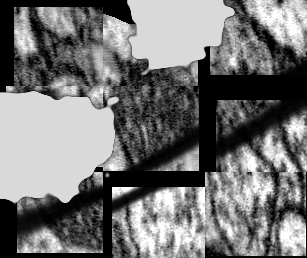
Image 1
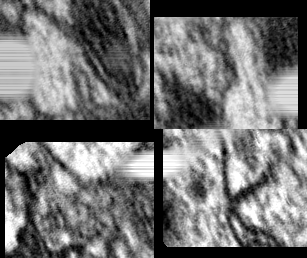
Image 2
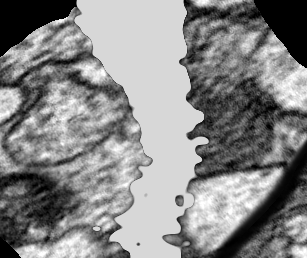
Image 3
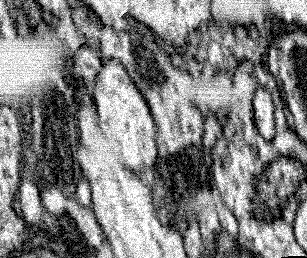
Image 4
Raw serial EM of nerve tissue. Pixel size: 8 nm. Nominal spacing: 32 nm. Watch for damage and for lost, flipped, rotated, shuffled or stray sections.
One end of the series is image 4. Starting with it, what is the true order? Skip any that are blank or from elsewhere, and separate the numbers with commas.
4, 2, 3, 1

